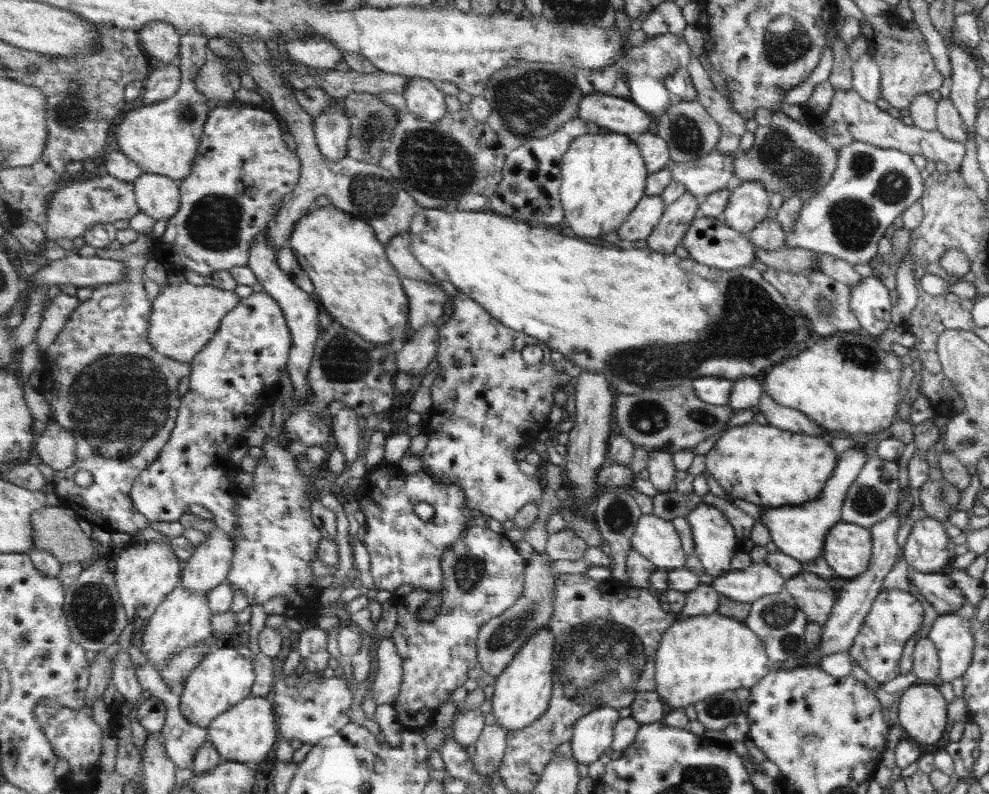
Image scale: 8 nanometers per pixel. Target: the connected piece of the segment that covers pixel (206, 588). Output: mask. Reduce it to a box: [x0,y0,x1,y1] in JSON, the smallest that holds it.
[180,528,236,596]

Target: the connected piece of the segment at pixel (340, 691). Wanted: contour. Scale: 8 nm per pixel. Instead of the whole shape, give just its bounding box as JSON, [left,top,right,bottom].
[275,670,353,746]

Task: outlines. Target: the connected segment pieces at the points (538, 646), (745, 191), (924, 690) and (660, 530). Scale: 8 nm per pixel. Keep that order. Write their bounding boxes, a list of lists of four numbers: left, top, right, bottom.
[[491,629,556,731],[720,180,769,234],[897,683,948,744],[631,514,689,572]]

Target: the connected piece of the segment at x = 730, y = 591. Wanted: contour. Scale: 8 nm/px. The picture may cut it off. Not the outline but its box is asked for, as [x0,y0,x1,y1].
[709,561,784,603]

